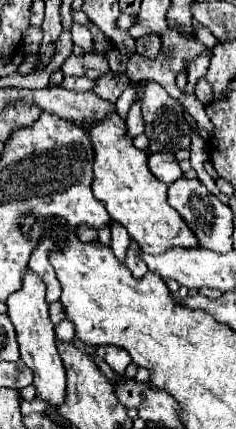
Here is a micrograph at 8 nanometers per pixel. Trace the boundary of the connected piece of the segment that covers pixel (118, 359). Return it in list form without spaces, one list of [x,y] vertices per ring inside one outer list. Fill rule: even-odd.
[[[97,346],[95,352],[117,372],[123,374],[125,368],[131,364],[131,356],[127,350],[119,348],[119,346]]]

